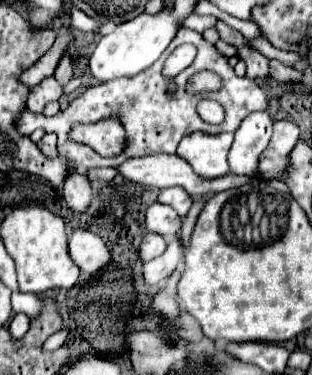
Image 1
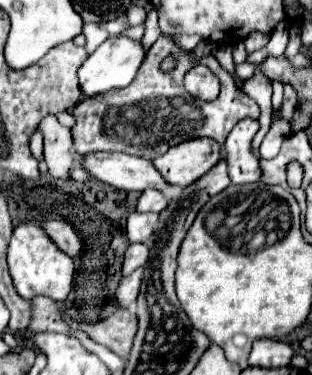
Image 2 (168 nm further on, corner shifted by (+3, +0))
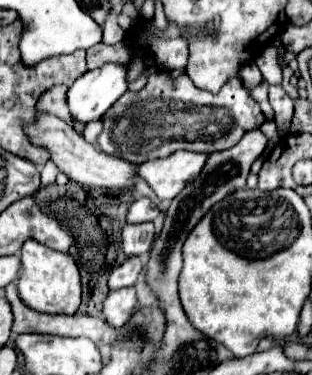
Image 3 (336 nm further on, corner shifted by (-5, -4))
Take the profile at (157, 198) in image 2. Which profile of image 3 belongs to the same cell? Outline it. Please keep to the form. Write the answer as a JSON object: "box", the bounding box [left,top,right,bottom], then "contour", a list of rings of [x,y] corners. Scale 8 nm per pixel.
{"box":[126,197,160,223],"contour":[[[140,197],[132,203],[126,221],[128,223],[144,223],[144,221],[154,221],[158,215],[160,215],[160,209],[148,197]]]}

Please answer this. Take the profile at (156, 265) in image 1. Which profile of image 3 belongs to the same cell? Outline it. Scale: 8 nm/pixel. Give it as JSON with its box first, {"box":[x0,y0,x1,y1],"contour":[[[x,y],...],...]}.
{"box":[102,287,138,327],"contour":[[[134,287],[116,289],[116,291],[110,291],[110,295],[106,297],[102,315],[114,327],[122,327],[122,325],[126,325],[130,321],[136,305],[138,305],[138,297],[136,297]]]}

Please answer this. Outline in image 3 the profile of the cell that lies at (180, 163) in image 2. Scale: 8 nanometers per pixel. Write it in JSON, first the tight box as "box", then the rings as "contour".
{"box":[138,151,208,199],"contour":[[[176,151],[164,159],[146,161],[138,167],[138,175],[154,189],[160,199],[174,199],[200,175],[206,161],[208,153]]]}

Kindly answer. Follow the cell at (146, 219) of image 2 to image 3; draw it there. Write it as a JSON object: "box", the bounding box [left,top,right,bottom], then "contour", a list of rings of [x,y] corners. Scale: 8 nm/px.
{"box":[122,223,154,257],"contour":[[[136,223],[122,229],[122,247],[128,257],[148,253],[154,241],[154,223]]]}

